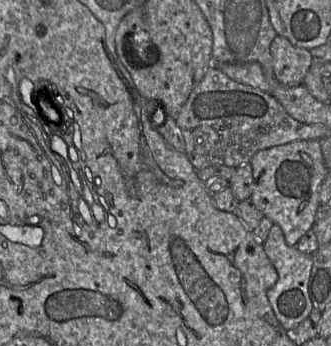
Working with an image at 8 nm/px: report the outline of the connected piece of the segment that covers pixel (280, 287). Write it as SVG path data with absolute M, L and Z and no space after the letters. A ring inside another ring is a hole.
M276 224L270 229L263 247L278 274L275 285L267 293L268 300L279 323L285 330L290 330L308 318L314 310L309 291L313 256L300 252L296 246L289 246L282 229Z

